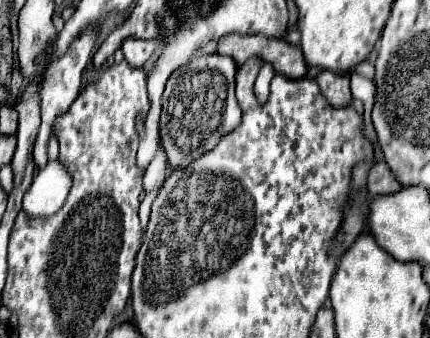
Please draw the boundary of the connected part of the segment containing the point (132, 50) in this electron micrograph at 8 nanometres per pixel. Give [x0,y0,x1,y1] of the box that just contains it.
[122,37,156,67]

